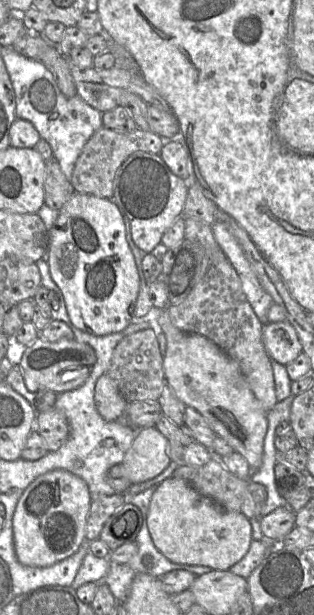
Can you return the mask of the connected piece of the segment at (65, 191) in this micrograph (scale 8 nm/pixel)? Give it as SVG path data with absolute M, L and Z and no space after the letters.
M55 158L46 162L44 189L45 204L56 210L60 210L75 192Z

